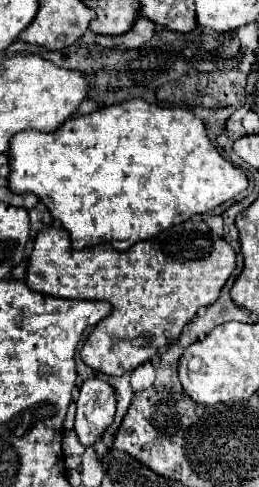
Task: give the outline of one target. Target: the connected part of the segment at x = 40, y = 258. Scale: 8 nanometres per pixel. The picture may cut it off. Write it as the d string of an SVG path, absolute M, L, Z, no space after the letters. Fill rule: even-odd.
M187 221L179 227L167 229L155 239L139 241L129 251L115 251L109 243L101 243L87 249L73 249L69 235L59 227L43 227L35 241L27 265L25 283L29 289L63 299L105 299L111 303L113 311L89 333L85 347L81 349L81 359L87 367L101 371L111 377L125 375L137 365L149 361L163 347L177 341L181 329L195 317L199 307L207 307L219 297L221 287L231 277L235 269L235 251L231 245L211 235L211 229L203 221Z

